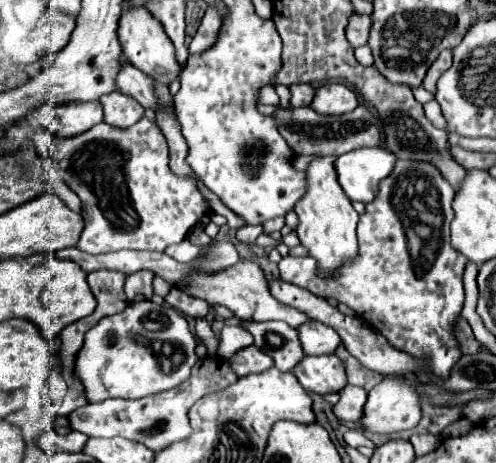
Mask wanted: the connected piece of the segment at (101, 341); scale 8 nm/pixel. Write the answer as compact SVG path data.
M148 300L132 302L124 312L106 316L88 330L84 346L76 354L74 374L82 382L82 394L88 402L102 402L106 398L136 400L182 384L198 362L194 354L196 344L180 312Z

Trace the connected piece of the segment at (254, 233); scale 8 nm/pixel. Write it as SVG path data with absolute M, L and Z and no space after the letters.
M244 226L244 228L236 230L236 238L246 244L254 244L260 234L262 234L262 226Z

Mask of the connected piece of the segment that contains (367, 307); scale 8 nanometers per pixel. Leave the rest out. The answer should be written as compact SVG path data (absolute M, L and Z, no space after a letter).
M398 160L396 166L394 166L394 170L392 170L392 174L390 174L388 178L384 178L384 182L380 182L380 192L376 194L376 198L374 198L370 204L366 204L366 212L360 216L360 222L358 222L360 254L358 254L356 262L352 260L348 266L342 266L340 270L336 270L336 274L334 274L332 278L318 278L318 274L316 274L316 260L312 260L310 256L306 256L306 258L284 256L284 258L280 260L280 264L278 264L278 266L280 266L280 278L286 280L286 282L292 282L292 284L296 284L296 286L302 286L302 288L310 290L312 294L316 294L316 296L320 296L320 298L336 298L338 302L342 302L342 304L346 304L348 308L352 308L352 310L358 314L358 318L362 318L362 320L364 320L368 326L372 326L378 334L384 334L384 338L390 342L390 346L394 346L394 348L400 350L400 352L410 354L410 356L416 358L416 360L424 360L424 362L426 362L426 364L424 364L426 370L414 372L416 378L418 378L420 382L430 384L430 374L432 374L432 380L436 380L436 378L450 378L452 366L454 366L454 364L460 360L460 356L462 356L460 344L458 344L458 340L456 340L456 336L454 336L454 324L456 324L456 320L460 318L460 312L462 312L462 306L464 306L462 272L464 272L464 266L466 266L466 262L468 262L458 250L454 250L454 248L450 246L448 234L450 234L450 222L452 222L452 218L454 218L454 210L452 210L452 186L448 186L448 180L440 174L440 170L436 170L436 166L432 166L430 162L402 162L402 160Z

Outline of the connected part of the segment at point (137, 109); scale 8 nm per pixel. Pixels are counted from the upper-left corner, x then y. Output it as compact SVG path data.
M120 92L106 94L104 98L100 98L100 102L104 106L104 122L110 126L128 128L144 116L144 108L134 98L128 98Z

